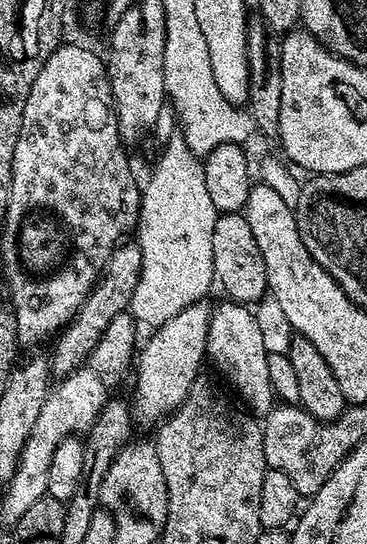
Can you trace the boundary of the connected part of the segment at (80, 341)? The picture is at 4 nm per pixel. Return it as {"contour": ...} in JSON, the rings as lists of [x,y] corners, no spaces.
{"contour":[[[137,243],[126,245],[124,244],[108,261],[95,286],[89,291],[85,303],[81,303],[75,318],[54,338],[55,350],[49,353],[49,364],[56,378],[65,378],[73,371],[84,368],[91,360],[93,347],[97,347],[101,335],[105,335],[105,327],[109,327],[109,322],[130,306],[133,291],[141,275],[143,252]]]}

